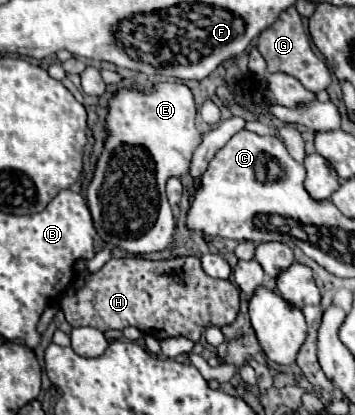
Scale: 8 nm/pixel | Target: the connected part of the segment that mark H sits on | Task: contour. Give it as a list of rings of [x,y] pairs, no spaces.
[[[125,256],[111,258],[99,272],[89,274],[83,290],[61,300],[61,310],[73,328],[91,326],[107,332],[135,326],[157,340],[185,336],[197,342],[205,326],[225,326],[235,320],[239,290],[229,280],[207,276],[199,258],[193,256],[159,262]]]

